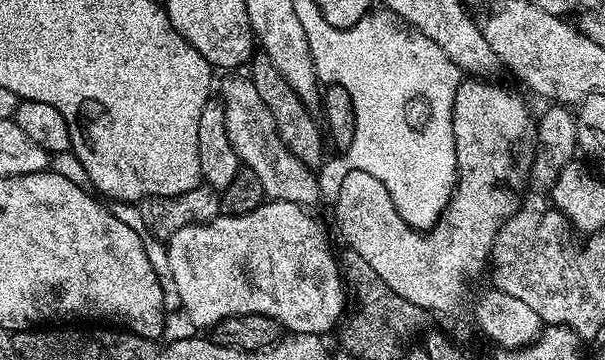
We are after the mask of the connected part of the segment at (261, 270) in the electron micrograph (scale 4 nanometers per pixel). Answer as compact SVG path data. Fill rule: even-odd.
M267 200L262 203L260 208L256 208L247 214L219 216L211 220L211 222L202 222L198 226L180 228L180 232L172 235L168 239L168 260L172 268L172 276L176 280L176 285L180 292L182 309L188 312L188 316L192 316L192 324L194 327L202 328L202 326L206 326L206 328L212 328L216 323L225 318L237 318L239 314L259 314L260 316L274 318L287 331L293 332L294 334L326 336L326 333L334 325L337 327L340 319L347 313L346 298L348 299L348 290L344 285L344 279L340 273L339 259L335 255L334 258L330 255L330 242L326 239L326 230L316 219L310 218L310 213L311 211L309 209L299 206L296 202L275 202L273 200Z

